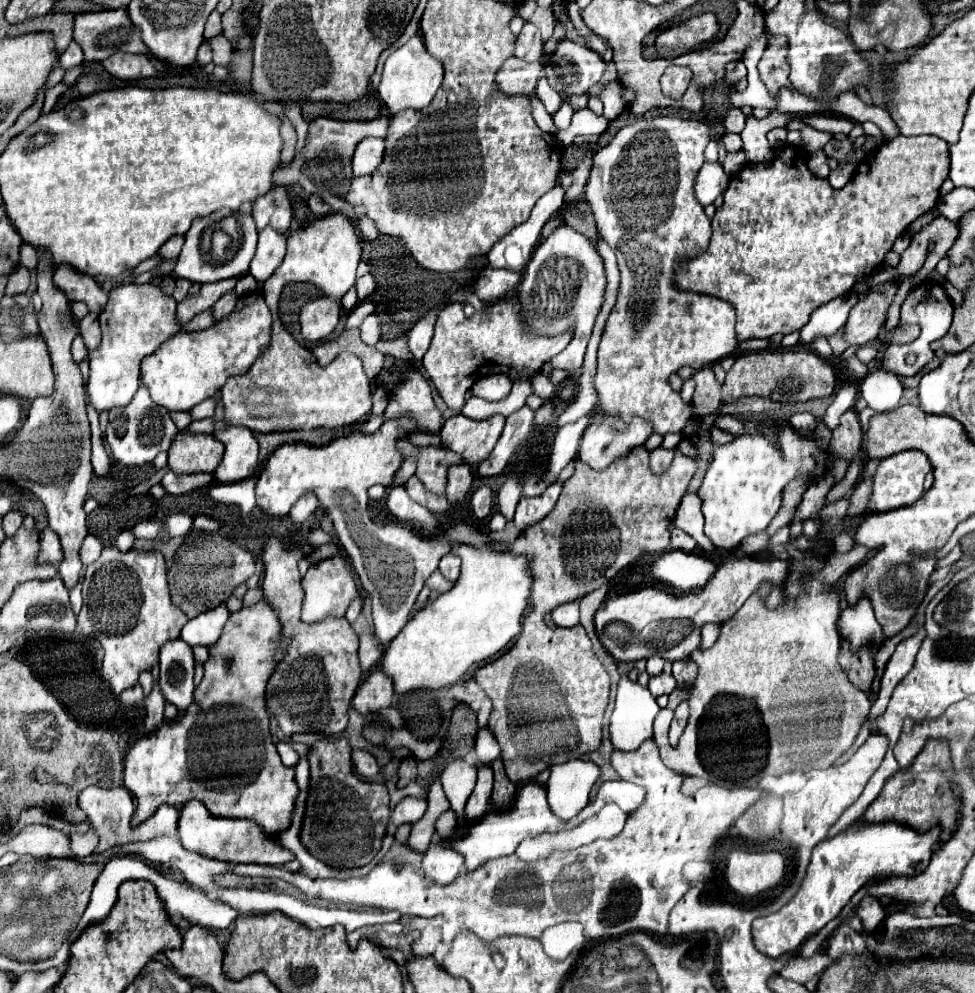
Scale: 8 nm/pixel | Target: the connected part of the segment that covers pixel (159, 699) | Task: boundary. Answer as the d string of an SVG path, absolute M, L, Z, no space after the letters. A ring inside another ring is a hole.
M154 682L152 692L146 696L146 730L152 732L156 730L162 722L164 722L164 696L158 688L158 684Z

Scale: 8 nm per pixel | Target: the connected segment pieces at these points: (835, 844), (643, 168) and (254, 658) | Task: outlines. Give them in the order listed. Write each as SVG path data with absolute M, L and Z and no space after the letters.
M852 824L846 832L836 838L820 842L814 852L806 872L806 878L796 892L796 896L780 908L776 914L756 918L752 922L752 938L756 950L770 958L780 958L782 954L796 952L804 940L820 932L824 924L834 920L842 908L852 900L852 896L870 880L886 876L914 876L920 874L932 856L932 850L940 842L940 828L932 828L926 834L898 824Z
M668 116L640 118L638 122L624 126L608 146L594 154L592 174L586 184L586 198L594 210L598 232L614 250L622 274L618 302L606 322L598 348L598 372L594 378L600 396L598 404L604 412L620 412L626 422L634 416L652 420L654 432L658 434L682 432L692 416L690 406L682 402L682 398L668 398L668 380L658 380L658 372L678 372L682 366L700 370L732 354L738 346L734 332L734 308L728 302L704 294L682 292L672 284L674 262L700 254L712 236L710 218L704 208L696 204L694 196L696 172L700 172L704 164L702 152L708 142L710 130L702 122Z
M262 600L254 606L246 606L234 614L230 614L224 630L222 630L222 636L218 638L216 644L208 646L208 652L210 652L210 658L204 662L204 678L202 682L196 686L194 690L194 702L192 706L188 708L188 712L184 712L184 716L180 716L180 720L170 720L170 722L164 722L166 726L160 726L156 732L148 734L148 736L142 736L134 742L134 746L126 752L126 758L124 758L124 764L126 764L126 770L124 770L124 784L130 784L130 790L132 786L138 786L140 784L140 818L146 820L150 818L162 804L170 804L170 806L184 806L188 800L200 800L206 804L206 808L214 814L214 816L224 816L224 818L250 818L254 822L258 822L264 832L276 836L284 830L290 828L292 824L292 814L294 814L294 808L296 808L296 798L298 798L298 784L296 784L296 778L294 778L294 768L286 768L276 752L276 746L272 742L272 736L270 736L270 714L268 714L268 708L264 704L264 688L276 668L276 664L282 660L282 624L278 620L278 616L274 614L272 606Z

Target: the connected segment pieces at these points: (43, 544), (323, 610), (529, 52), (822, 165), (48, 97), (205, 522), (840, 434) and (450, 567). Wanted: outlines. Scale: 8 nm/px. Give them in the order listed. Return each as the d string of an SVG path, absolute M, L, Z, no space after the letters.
M44 528L42 536L40 536L40 556L38 556L40 564L52 564L54 568L60 566L62 562L62 550L60 550L60 540L56 536L56 532L52 532L52 528Z
M336 554L332 558L326 558L318 564L312 564L302 578L302 590L304 590L304 600L302 600L301 620L307 624L313 624L324 620L328 614L342 618L346 614L348 604L360 594L352 568L348 566L344 554Z
M530 22L524 24L522 32L516 38L516 48L514 48L514 56L522 58L526 62L536 62L542 58L542 42L540 42L540 32L536 26L532 26Z
M818 150L818 152L810 154L810 158L808 158L808 168L810 168L810 172L812 172L814 176L828 178L828 174L830 174L830 166L828 166L826 160L828 160L828 158L826 158L824 150Z
M63 82L58 83L53 88L50 88L45 93L44 105L42 107L42 113L50 112L57 103L57 100L61 93L64 93L68 89L68 86Z
M196 516L192 532L198 532L198 530L202 530L202 532L214 532L214 530L220 530L220 526L222 524L218 520L210 518L210 516Z
M854 408L846 410L840 418L840 426L834 430L832 434L832 442L830 442L830 452L836 458L848 458L852 460L856 454L856 448L862 444L862 428L860 428L860 420L858 414L854 412Z
M446 554L446 556L440 560L438 570L442 572L444 578L448 578L450 582L456 582L458 576L460 576L460 558L458 558L456 554Z

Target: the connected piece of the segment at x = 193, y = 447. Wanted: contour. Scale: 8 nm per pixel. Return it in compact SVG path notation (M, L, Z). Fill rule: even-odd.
M178 432L168 448L168 466L174 472L208 472L220 464L224 444L212 434Z

